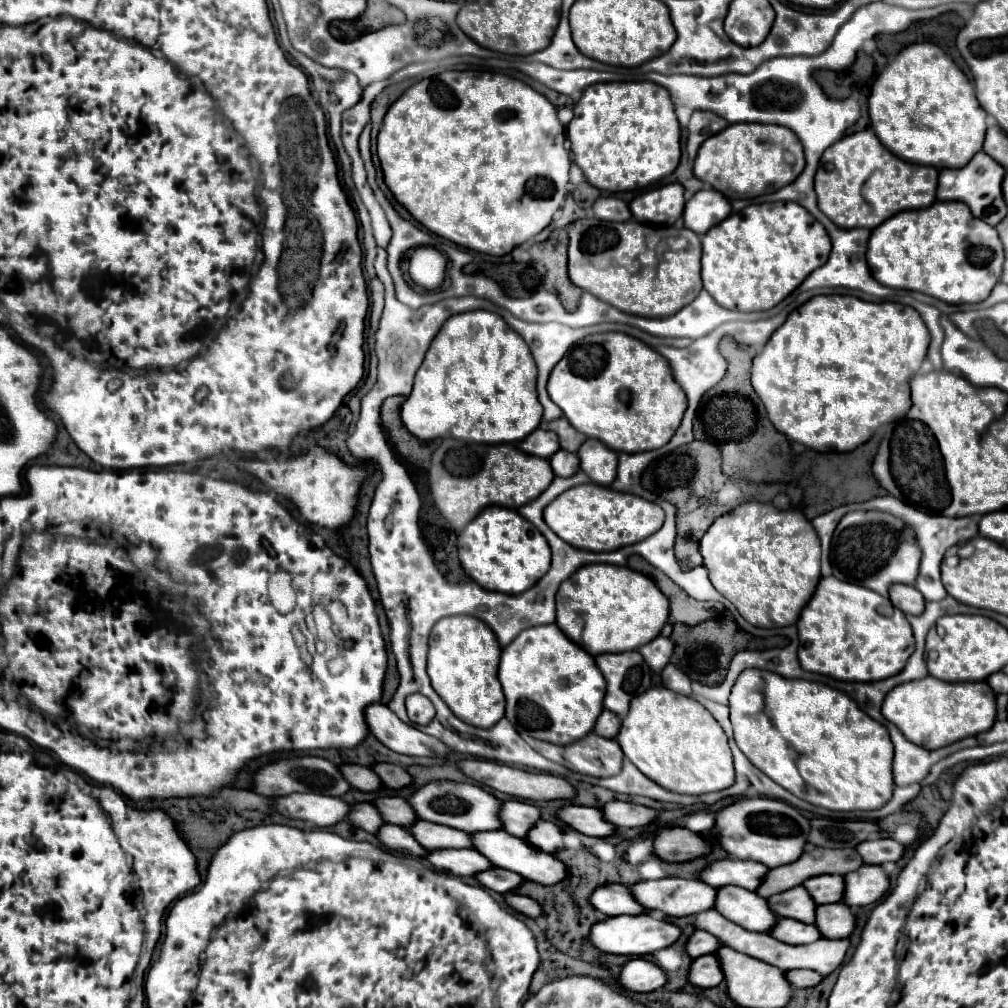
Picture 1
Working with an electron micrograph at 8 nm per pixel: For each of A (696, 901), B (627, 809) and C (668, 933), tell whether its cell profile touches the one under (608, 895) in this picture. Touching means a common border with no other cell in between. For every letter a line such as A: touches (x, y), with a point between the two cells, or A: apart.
A: touches (637, 900)
B: apart
C: touches (627, 914)

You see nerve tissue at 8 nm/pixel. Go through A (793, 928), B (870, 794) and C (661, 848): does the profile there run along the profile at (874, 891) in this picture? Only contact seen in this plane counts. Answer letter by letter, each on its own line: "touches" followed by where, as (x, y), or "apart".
A: apart
B: apart
C: apart

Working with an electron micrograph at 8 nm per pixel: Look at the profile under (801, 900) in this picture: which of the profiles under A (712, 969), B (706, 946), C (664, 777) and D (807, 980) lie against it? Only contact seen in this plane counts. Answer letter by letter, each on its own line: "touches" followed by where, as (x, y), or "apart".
A: apart
B: apart
C: apart
D: apart

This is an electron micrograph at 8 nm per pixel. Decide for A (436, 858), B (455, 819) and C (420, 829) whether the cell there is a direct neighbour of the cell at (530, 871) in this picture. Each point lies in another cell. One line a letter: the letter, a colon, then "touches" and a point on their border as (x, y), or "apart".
A: touches (484, 856)
B: touches (487, 830)
C: touches (472, 841)

